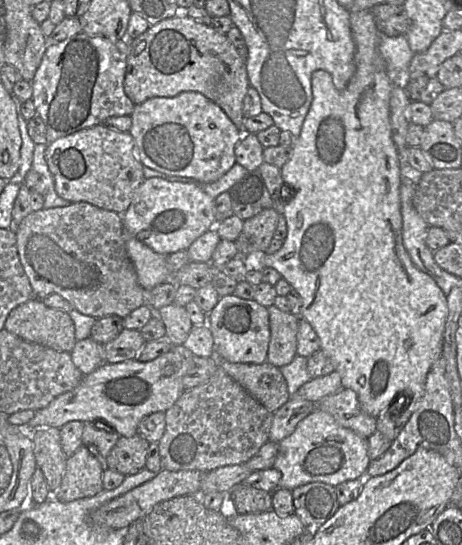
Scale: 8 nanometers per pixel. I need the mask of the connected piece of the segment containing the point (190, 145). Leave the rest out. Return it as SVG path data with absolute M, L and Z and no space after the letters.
M182 92L175 97L154 97L147 99L143 103L135 106L130 117L132 119L130 134L137 145L139 160L145 167L167 175L180 176L211 183L220 179L236 163L235 148L243 136L243 130L237 127L217 104L199 92Z

